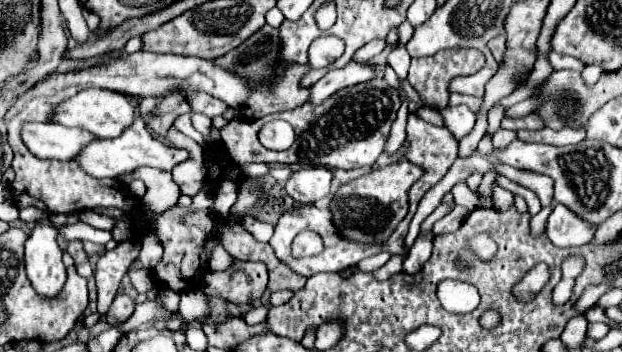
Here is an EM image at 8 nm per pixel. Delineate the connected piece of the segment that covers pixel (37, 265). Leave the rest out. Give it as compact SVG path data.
M38 223L26 241L26 273L42 297L56 297L66 283L62 249L56 243L58 231L48 223Z

